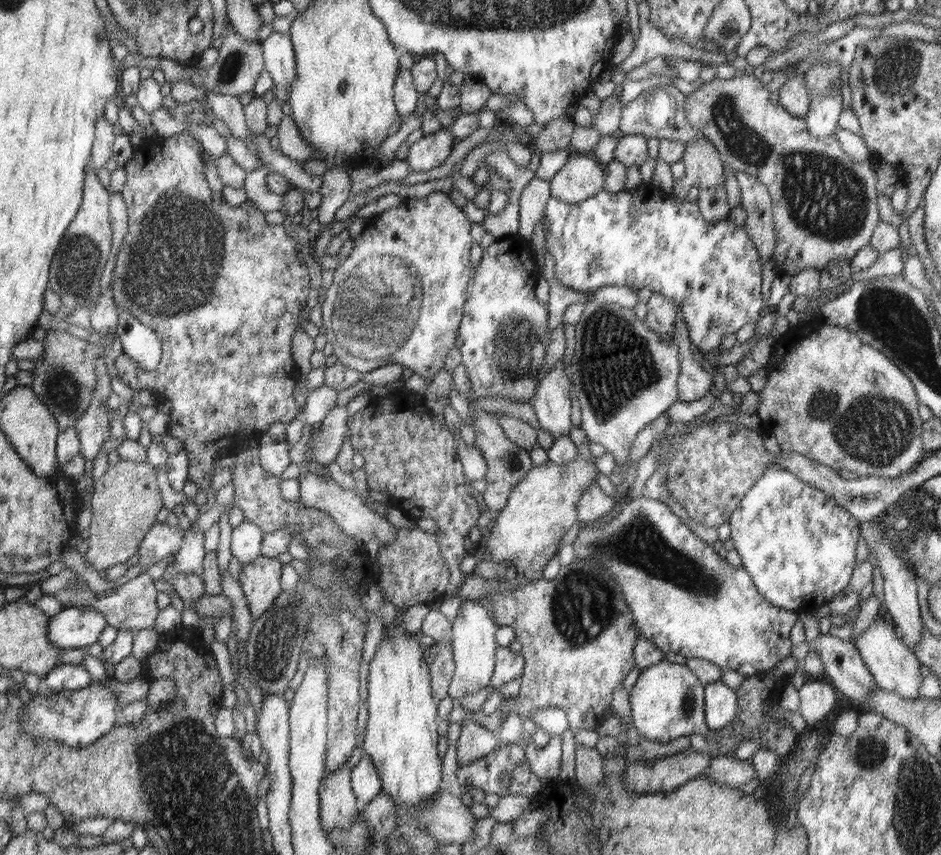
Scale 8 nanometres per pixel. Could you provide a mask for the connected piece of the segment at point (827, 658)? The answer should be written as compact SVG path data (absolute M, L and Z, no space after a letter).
M820 633L813 641L809 642L809 652L816 652L824 665L824 672L830 678L832 686L836 690L840 690L846 698L850 698L854 702L855 707L859 710L859 705L868 701L868 693L872 691L872 687L876 687L876 682L871 671L868 670L863 658L860 657L859 650L854 645L854 640L841 640L831 633Z

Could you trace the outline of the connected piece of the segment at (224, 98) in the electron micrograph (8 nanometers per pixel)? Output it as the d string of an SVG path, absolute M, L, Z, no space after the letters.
M206 89L206 100L214 114L214 118L223 120L236 139L249 140L252 137L244 116L244 104L237 96L231 94L215 94Z

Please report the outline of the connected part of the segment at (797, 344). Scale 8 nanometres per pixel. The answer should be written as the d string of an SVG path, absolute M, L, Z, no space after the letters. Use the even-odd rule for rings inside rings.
M817 320L809 325L792 327L788 332L776 340L770 361L764 367L767 370L768 380L766 386L758 392L758 410L756 414L760 417L760 427L763 435L772 435L776 437L782 451L796 452L811 459L816 459L825 466L839 473L840 470L848 470L855 473L857 477L885 477L894 479L912 472L921 463L924 456L924 442L920 438L923 432L914 432L922 428L922 420L918 416L918 395L915 387L908 375L892 359L887 358L883 352L875 350L856 335L854 331L847 330L846 327L832 325L822 320Z

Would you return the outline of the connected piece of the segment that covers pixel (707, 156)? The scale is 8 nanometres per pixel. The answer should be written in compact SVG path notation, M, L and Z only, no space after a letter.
M702 134L699 140L688 143L681 162L684 162L685 176L674 178L672 195L679 200L687 197L692 186L700 189L724 186L724 160L715 145Z

